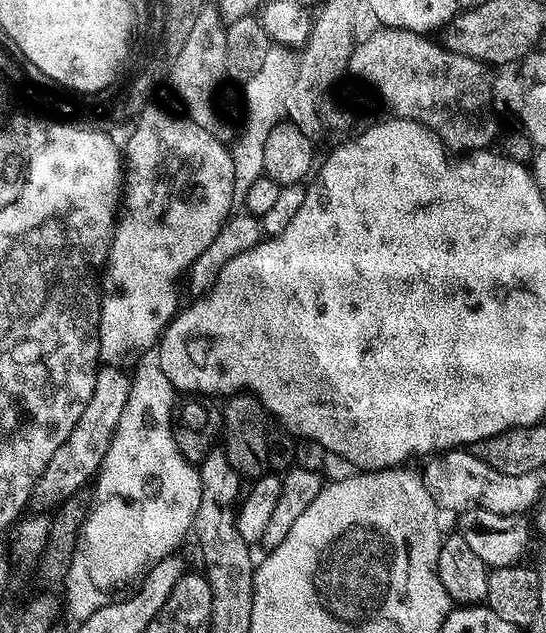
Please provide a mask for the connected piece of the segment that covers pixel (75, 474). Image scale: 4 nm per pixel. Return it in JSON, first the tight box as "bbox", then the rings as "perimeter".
{"bbox":[32,366,131,509],"perimeter":[[[118,366],[99,367],[96,386],[92,386],[92,398],[88,398],[88,406],[84,406],[80,422],[76,422],[72,434],[68,434],[64,446],[52,454],[52,462],[48,462],[44,474],[34,484],[32,504],[38,507],[35,509],[57,508],[72,494],[83,491],[97,477],[98,468],[104,462],[104,454],[108,454],[116,422],[120,422],[120,414],[124,414],[124,406],[128,402],[131,377],[127,373],[125,376],[122,370]]]}

